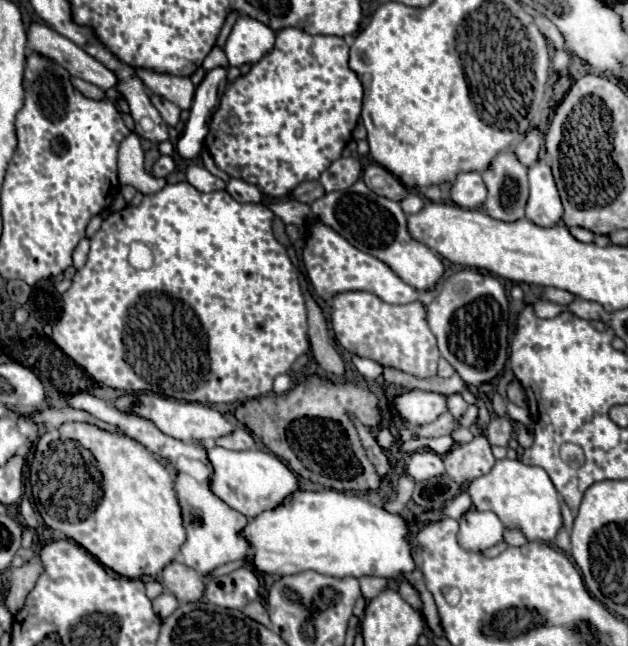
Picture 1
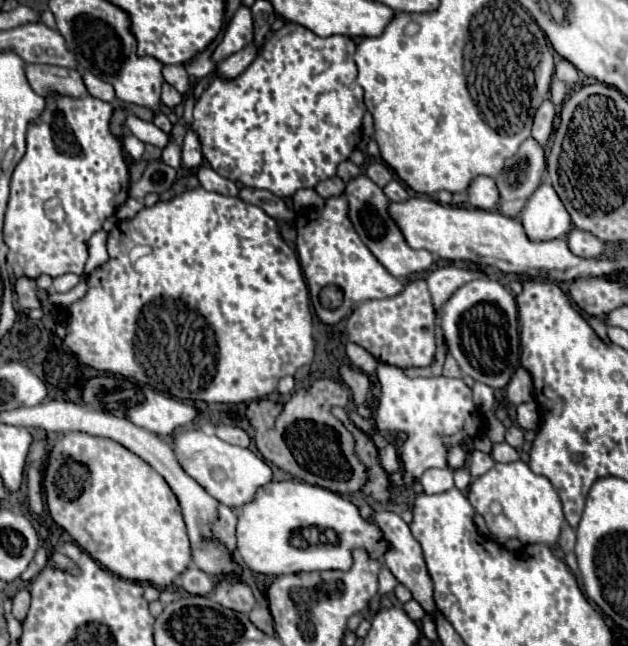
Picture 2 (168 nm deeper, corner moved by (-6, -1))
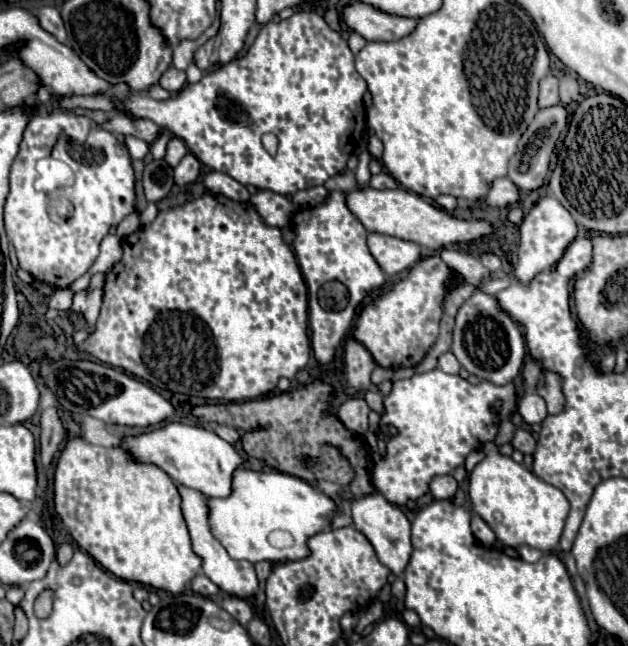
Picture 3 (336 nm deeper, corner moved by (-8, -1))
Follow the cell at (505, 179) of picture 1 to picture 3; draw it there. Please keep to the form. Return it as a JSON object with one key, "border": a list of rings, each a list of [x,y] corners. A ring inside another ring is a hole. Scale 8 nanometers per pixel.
{"border":[[[556,105],[552,109],[540,109],[532,121],[532,125],[526,129],[518,143],[516,155],[508,163],[508,179],[520,189],[520,191],[536,191],[542,187],[544,179],[548,177],[548,165],[550,165],[550,155],[554,151],[556,141],[560,135],[566,133],[568,121],[566,121],[566,107]]]}

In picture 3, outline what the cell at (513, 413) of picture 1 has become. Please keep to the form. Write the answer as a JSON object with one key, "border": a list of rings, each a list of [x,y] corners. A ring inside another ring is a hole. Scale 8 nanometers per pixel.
{"border":[[[526,393],[526,395],[522,395],[520,401],[518,401],[518,413],[522,415],[522,419],[524,419],[528,425],[542,423],[544,417],[548,415],[548,411],[546,411],[546,401],[544,401],[538,393]]]}

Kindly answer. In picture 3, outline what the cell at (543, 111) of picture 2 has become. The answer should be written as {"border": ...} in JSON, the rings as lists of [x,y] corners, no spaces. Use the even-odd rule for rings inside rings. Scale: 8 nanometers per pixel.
{"border":[[[548,75],[540,81],[540,109],[548,109],[558,105],[558,79],[554,75]]]}

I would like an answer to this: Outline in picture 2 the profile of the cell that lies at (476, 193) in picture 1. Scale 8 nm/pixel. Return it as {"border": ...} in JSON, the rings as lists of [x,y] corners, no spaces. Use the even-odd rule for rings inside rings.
{"border":[[[476,177],[470,187],[470,205],[478,209],[494,209],[498,205],[498,187],[492,177]]]}

